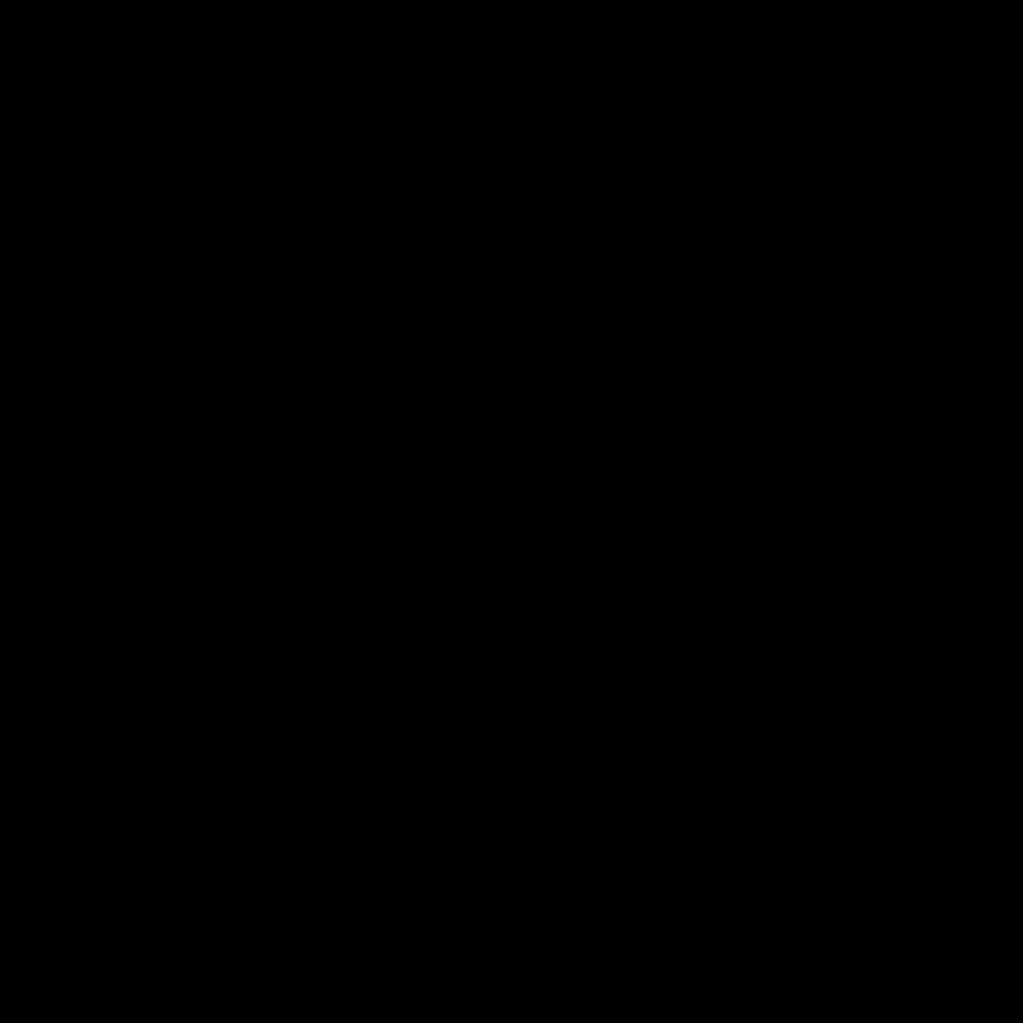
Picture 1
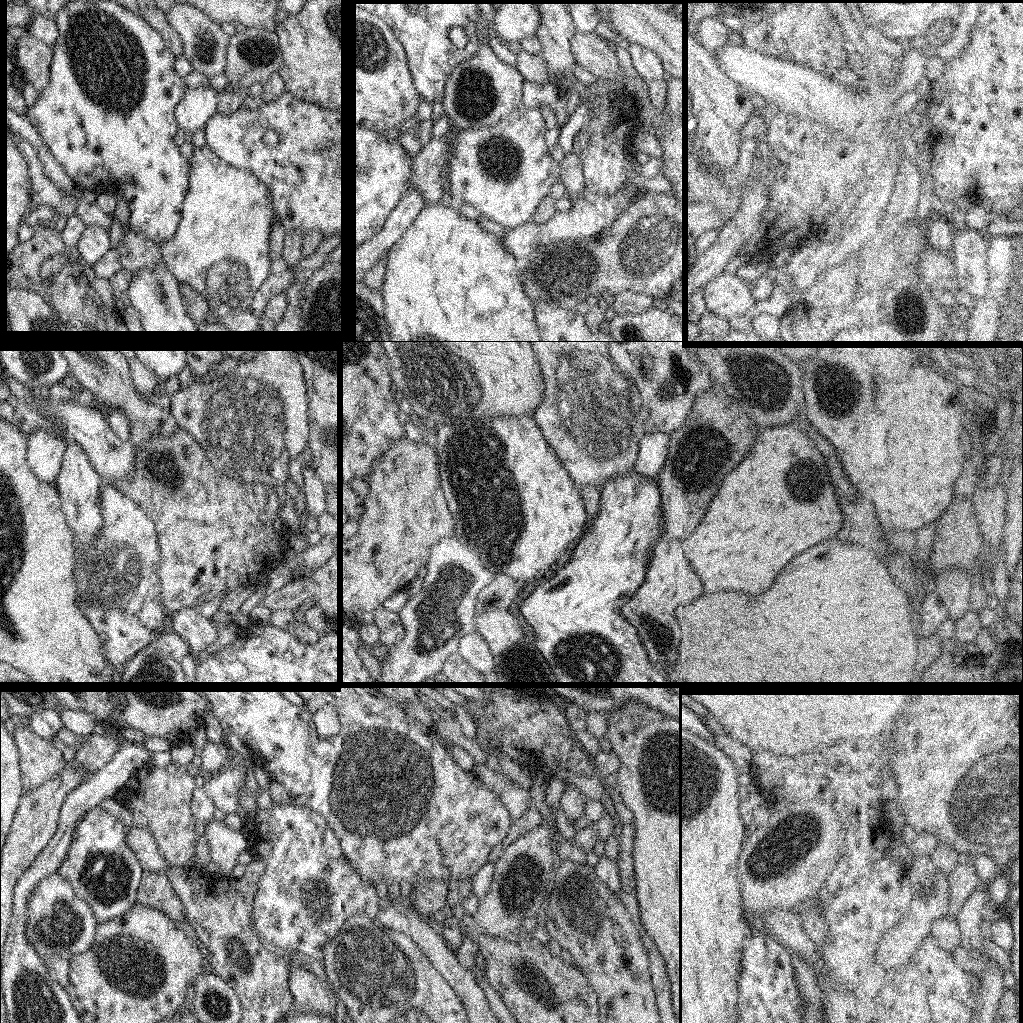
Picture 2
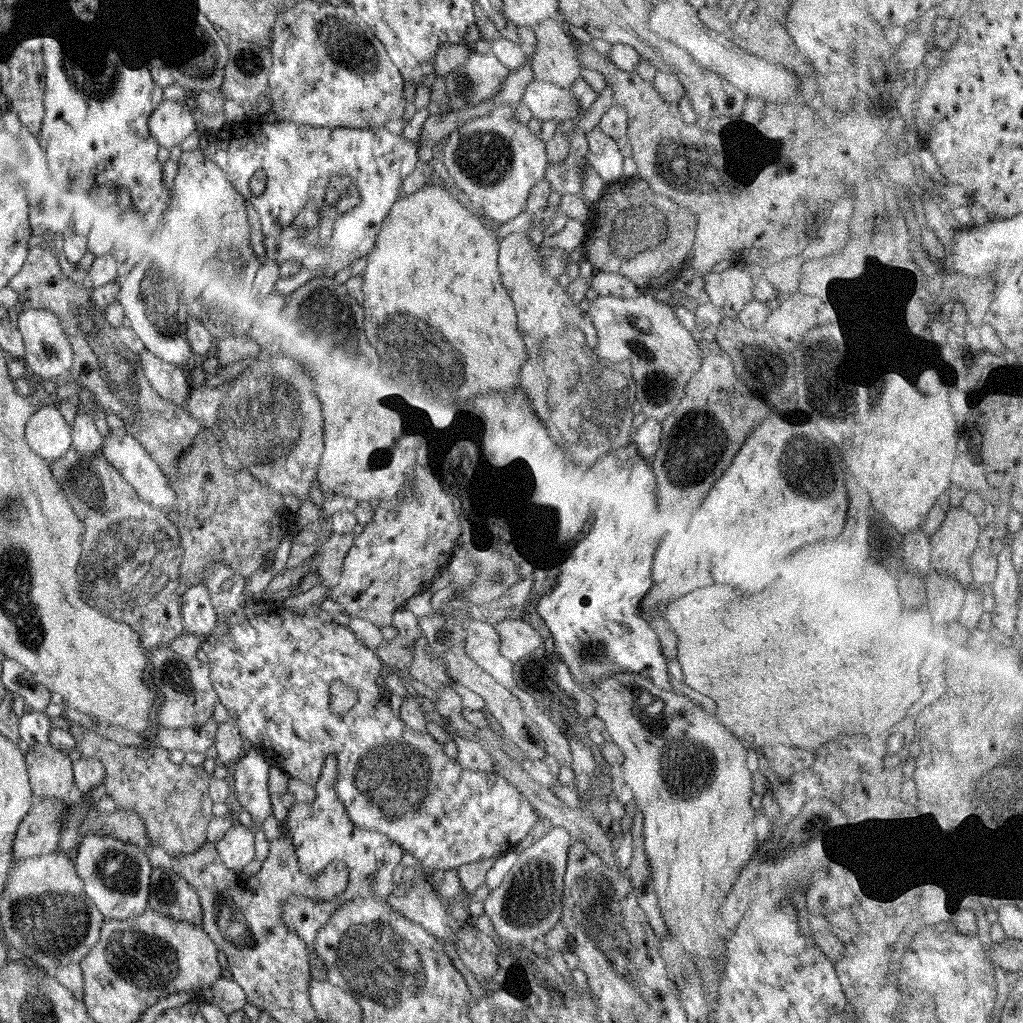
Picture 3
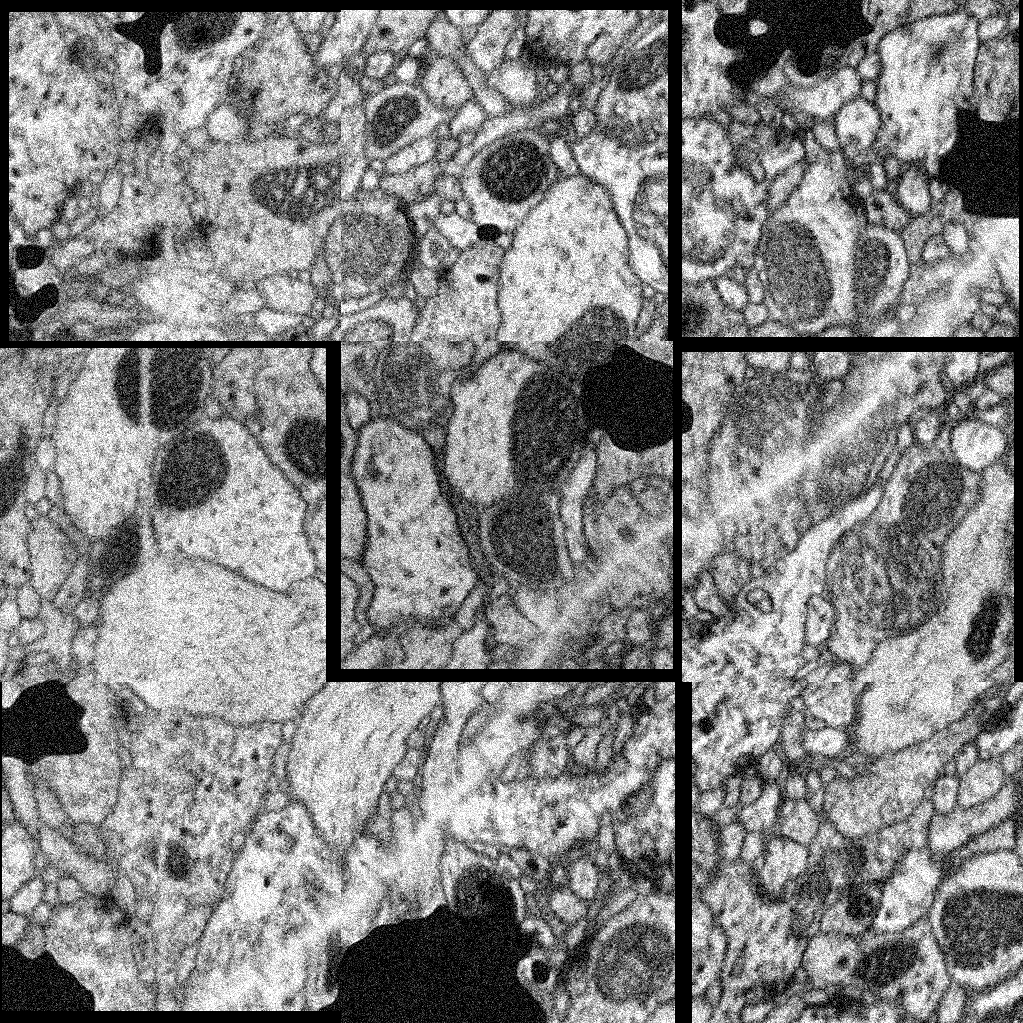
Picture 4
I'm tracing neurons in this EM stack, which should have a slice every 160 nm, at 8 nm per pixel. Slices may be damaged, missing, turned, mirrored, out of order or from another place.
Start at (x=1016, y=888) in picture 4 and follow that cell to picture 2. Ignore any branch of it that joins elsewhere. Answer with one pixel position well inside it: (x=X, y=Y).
(x=60, y=925)

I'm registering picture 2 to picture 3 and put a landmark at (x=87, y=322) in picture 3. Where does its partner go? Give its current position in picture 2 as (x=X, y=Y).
(x=86, y=309)

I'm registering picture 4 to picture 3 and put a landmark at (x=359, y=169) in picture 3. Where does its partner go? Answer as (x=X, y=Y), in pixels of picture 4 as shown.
(x=648, y=175)

